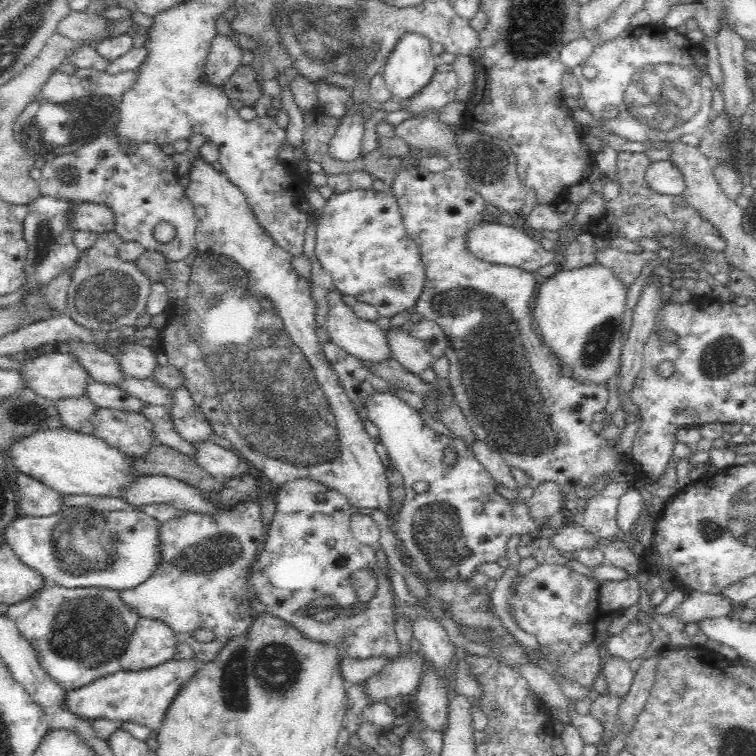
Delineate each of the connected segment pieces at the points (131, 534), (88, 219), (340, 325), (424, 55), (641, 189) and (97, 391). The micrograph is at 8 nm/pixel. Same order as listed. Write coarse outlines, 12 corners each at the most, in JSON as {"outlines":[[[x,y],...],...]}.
{"outlines":[[[138,507],[17,516],[5,542],[64,588],[123,591],[164,560]],[[82,202],[71,209],[75,231],[113,230],[114,216],[104,204]],[[335,288],[324,328],[365,360],[392,358],[386,331],[356,316]],[[408,33],[383,64],[394,100],[410,101],[438,64],[428,38]],[[620,151],[619,195],[586,224],[602,239],[662,248],[725,242],[680,195],[644,184],[651,162]],[[88,380],[84,394],[96,407],[141,413],[145,403],[116,385]]]}

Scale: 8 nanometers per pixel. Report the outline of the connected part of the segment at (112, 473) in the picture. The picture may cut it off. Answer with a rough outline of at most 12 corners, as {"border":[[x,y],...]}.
{"border":[[64,426],[13,439],[11,469],[62,495],[116,497],[130,456]]}

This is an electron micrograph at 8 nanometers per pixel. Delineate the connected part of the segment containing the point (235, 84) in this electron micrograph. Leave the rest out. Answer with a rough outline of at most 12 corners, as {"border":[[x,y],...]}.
{"border":[[241,65],[223,84],[229,99],[253,106],[262,93],[251,66]]}

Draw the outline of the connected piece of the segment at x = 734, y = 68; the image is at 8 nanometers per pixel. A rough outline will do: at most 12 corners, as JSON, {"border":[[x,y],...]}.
{"border":[[722,29],[716,40],[725,111],[740,114],[751,94],[744,39]]}

